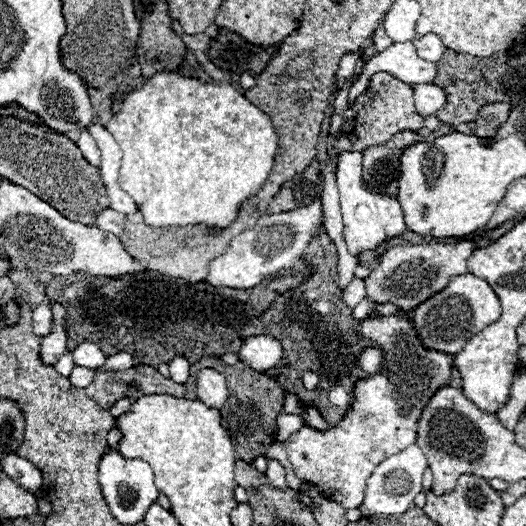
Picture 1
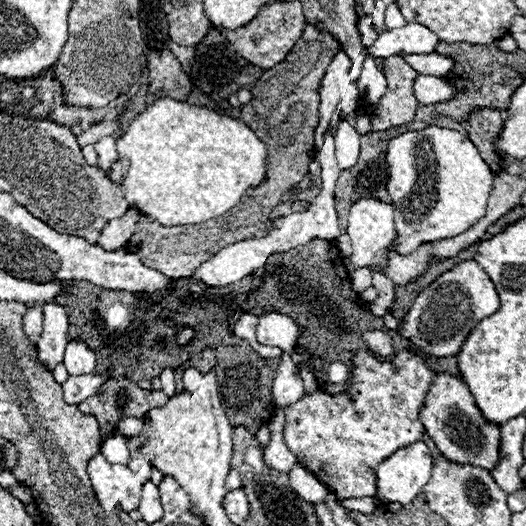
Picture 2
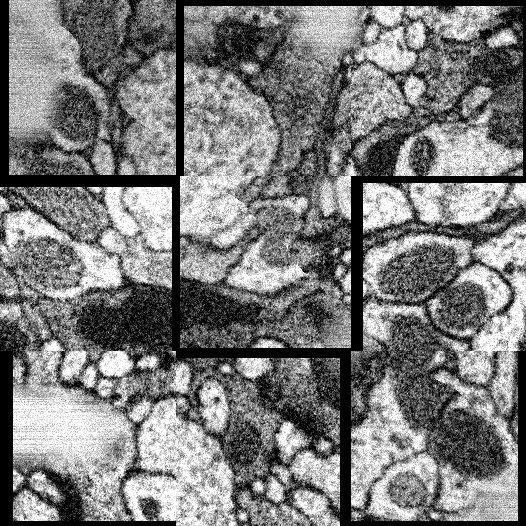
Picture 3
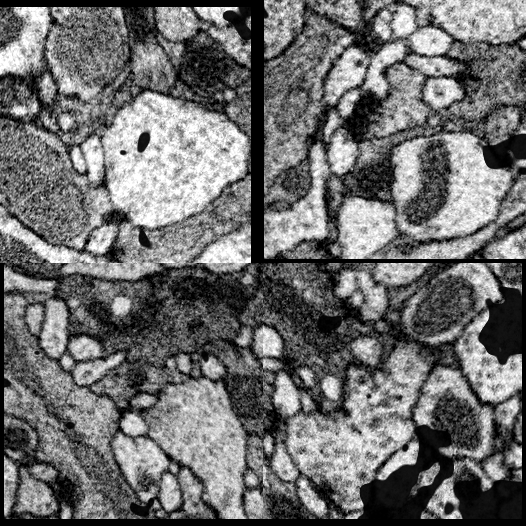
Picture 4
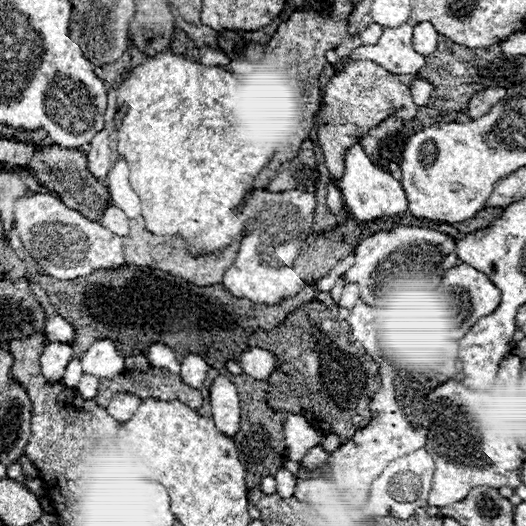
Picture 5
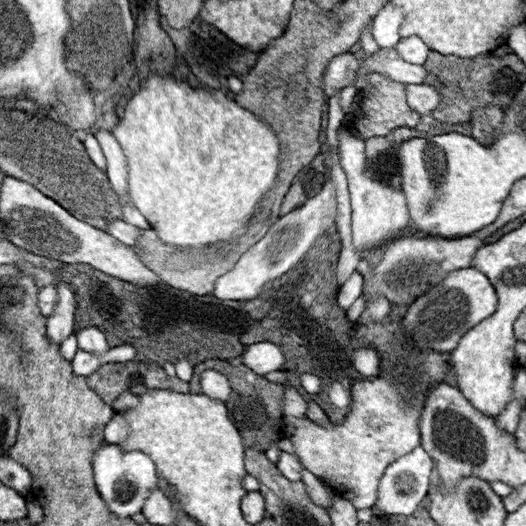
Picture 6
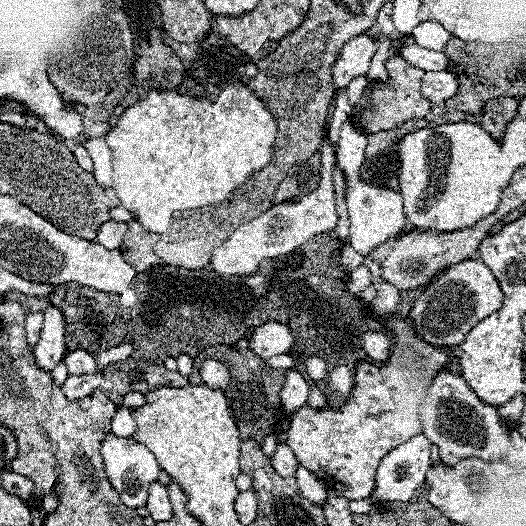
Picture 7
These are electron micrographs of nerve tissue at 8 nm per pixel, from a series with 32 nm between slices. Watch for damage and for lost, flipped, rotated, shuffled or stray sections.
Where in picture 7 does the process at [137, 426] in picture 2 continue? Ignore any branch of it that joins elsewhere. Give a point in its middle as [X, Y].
[133, 399]

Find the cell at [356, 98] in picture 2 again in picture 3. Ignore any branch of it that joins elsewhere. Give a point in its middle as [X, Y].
[390, 51]

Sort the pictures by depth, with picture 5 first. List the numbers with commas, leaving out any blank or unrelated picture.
5, 3, 1, 6, 7, 4, 2

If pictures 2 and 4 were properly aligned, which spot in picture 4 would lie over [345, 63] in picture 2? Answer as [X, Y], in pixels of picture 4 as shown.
[355, 56]

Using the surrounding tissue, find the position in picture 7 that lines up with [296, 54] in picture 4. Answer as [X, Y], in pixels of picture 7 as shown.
[304, 38]

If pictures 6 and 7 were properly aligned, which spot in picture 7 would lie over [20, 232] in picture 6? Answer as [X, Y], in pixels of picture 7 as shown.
[10, 254]

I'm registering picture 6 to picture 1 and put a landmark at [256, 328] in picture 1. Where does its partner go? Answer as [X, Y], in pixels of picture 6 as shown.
[256, 336]

